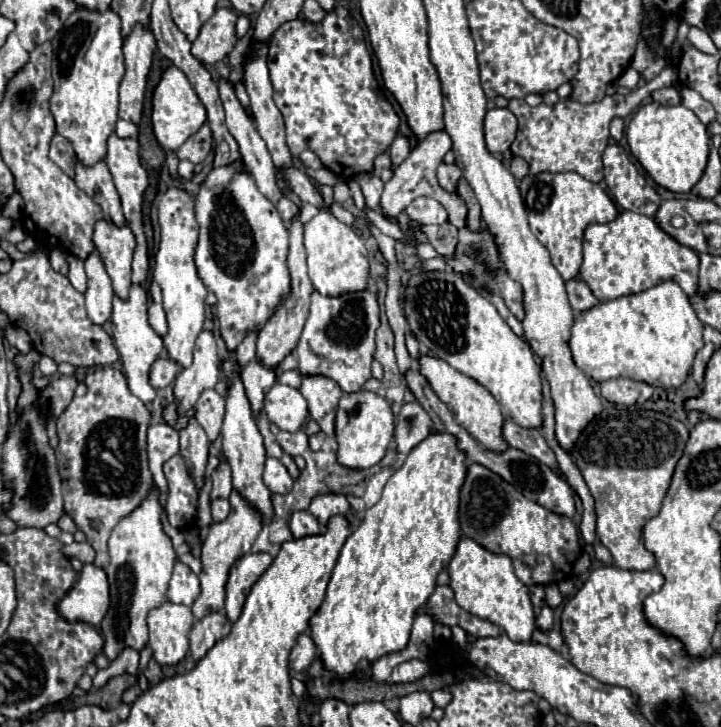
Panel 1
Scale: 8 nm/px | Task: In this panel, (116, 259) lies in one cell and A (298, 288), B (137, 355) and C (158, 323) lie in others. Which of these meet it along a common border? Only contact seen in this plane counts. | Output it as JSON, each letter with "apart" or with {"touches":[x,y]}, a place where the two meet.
{"A":"apart","B":{"touches":[127,295]},"C":"apart"}

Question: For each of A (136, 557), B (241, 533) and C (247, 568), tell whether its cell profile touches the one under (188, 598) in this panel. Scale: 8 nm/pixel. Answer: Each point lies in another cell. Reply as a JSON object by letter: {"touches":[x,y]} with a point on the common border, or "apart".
{"A":{"touches":[169,580]},"B":{"touches":[199,590]},"C":"apart"}

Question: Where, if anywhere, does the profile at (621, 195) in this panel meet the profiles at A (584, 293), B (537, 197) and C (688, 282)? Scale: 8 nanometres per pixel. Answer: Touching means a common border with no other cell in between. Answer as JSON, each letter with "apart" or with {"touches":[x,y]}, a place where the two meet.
{"A":"apart","B":{"touches":[611,196]},"C":{"touches":[637,213]}}

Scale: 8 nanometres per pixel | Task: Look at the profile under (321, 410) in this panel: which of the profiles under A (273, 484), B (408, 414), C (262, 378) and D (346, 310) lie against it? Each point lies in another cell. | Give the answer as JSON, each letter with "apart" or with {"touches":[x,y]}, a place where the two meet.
{"A":"apart","B":"apart","C":"apart","D":{"touches":[326,377]}}

